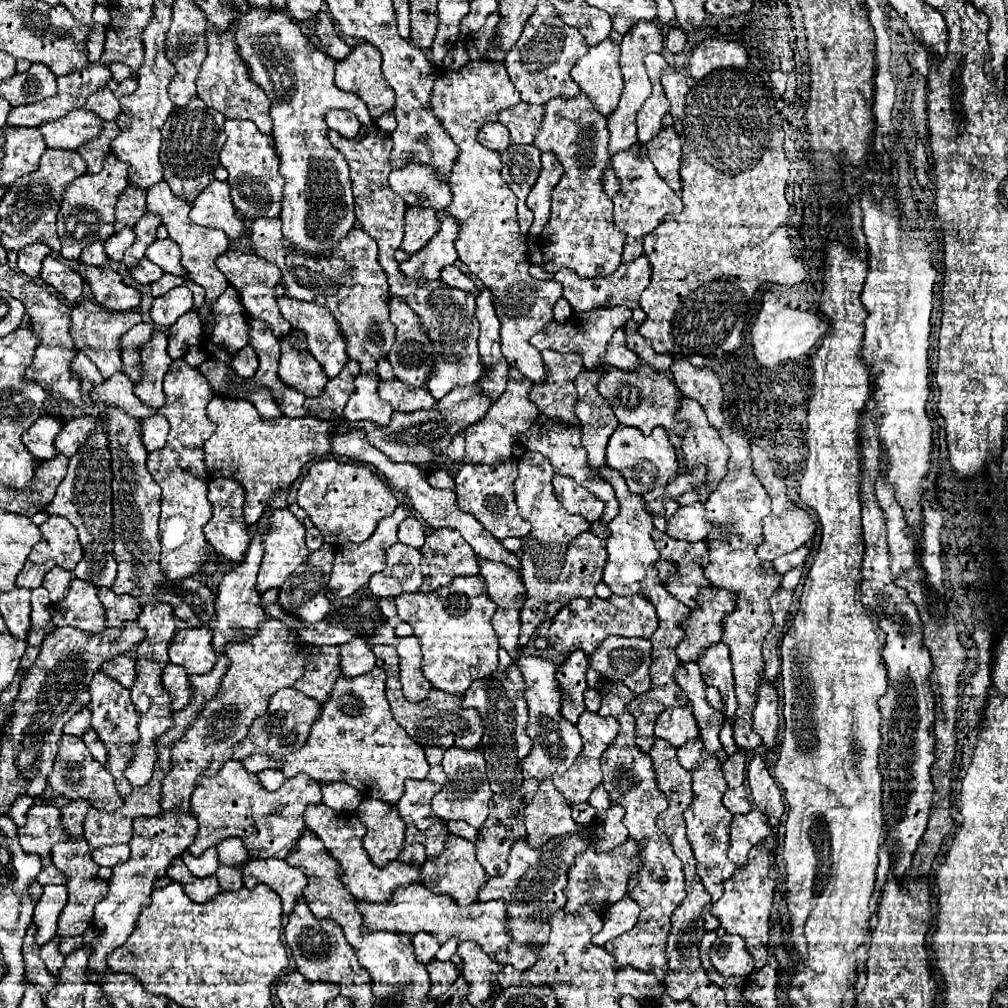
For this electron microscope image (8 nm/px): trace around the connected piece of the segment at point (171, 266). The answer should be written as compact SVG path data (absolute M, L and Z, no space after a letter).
M171 238L155 240L155 242L147 248L145 258L149 258L151 262L155 262L163 272L181 276L181 278L185 278L185 280L189 278L187 272L185 272L183 266L181 266L181 250L179 250L179 246L177 246Z

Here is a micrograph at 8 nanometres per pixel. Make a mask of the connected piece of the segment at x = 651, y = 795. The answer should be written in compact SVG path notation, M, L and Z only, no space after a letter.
M607 680L601 686L601 696L603 702L599 712L603 716L613 716L621 726L617 740L613 740L613 744L601 756L603 788L609 792L611 802L617 802L627 810L623 822L629 830L629 836L639 842L643 860L641 870L629 880L629 898L641 906L639 920L629 932L611 938L605 944L605 950L615 956L619 966L633 966L643 972L653 972L655 976L659 976L659 980L663 980L667 974L665 940L671 930L671 914L685 898L683 864L677 860L667 836L655 824L657 816L669 806L669 802L657 788L651 756L639 750L635 744L635 718L627 710L629 702L635 698L635 692L631 692L625 684L617 680Z

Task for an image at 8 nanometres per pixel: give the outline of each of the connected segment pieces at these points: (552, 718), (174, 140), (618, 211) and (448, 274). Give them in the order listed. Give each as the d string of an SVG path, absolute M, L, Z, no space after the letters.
M521 654L515 660L515 664L523 672L523 678L527 684L527 690L525 690L525 700L529 706L527 734L533 740L533 750L531 750L531 756L527 756L527 760L523 760L523 770L539 782L545 778L553 778L555 774L561 776L573 766L577 754L581 752L581 736L571 722L563 720L563 716L559 712L561 692L557 688L557 680L555 680L555 664L547 658L527 656L527 654Z
M197 96L183 108L173 108L173 112L167 116L161 134L161 164L165 170L165 182L171 186L171 190L185 198L187 202L193 202L203 188L211 182L211 176L215 168L219 166L219 152L225 144L225 116L207 108Z
M633 144L627 152L619 152L613 158L615 174L621 180L619 196L613 196L615 204L615 226L627 232L623 260L635 260L643 254L643 236L655 230L667 214L679 214L683 210L683 202L675 190L671 190L655 172L653 162L647 156L647 148Z
M447 266L443 272L441 272L441 280L453 288L459 288L459 290L467 290L467 292L473 292L475 290L475 284L469 276L465 276L457 266Z

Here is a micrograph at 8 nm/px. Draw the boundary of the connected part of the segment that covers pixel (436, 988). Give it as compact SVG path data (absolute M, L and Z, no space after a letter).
M433 960L431 964L427 964L427 972L431 978L431 996L433 998L441 996L459 976L453 962L439 962L439 960Z

